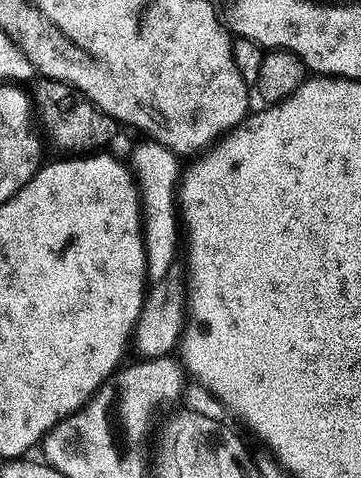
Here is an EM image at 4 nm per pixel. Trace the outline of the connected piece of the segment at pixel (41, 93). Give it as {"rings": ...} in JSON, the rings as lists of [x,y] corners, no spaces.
{"rings":[[[41,77],[36,87],[31,87],[30,93],[35,111],[38,113],[43,131],[52,137],[56,146],[61,146],[64,152],[96,152],[112,138],[112,133],[118,129],[117,123],[108,114],[97,110],[89,98],[84,97],[79,90],[64,82],[55,82],[52,78]]]}

